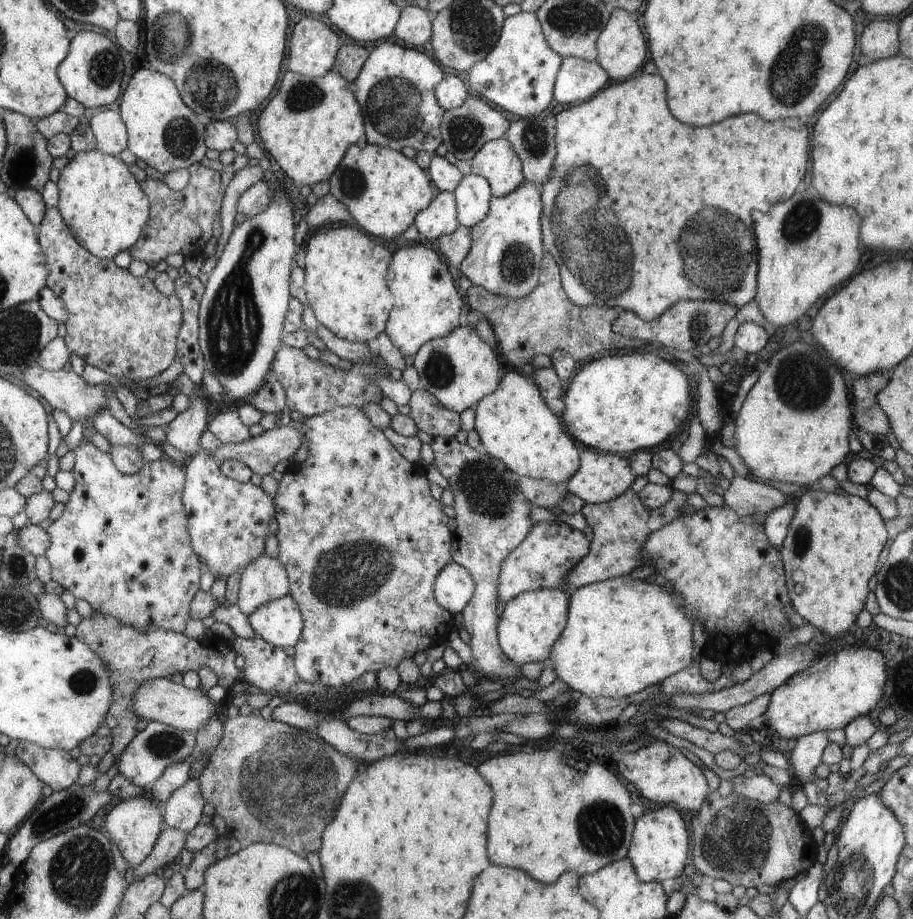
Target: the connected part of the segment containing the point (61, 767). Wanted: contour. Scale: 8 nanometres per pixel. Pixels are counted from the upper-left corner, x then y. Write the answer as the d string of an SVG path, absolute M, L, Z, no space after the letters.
M20 742L19 755L33 772L54 791L63 791L74 785L80 772L76 759L64 749L47 749L34 743Z

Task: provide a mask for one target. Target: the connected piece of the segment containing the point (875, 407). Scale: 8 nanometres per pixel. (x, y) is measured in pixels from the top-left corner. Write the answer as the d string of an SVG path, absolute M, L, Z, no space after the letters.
M880 371L856 378L852 384L855 424L860 426L860 431L877 434L880 438L888 432L891 424L884 409L878 404L877 394L889 383L889 378L888 372Z

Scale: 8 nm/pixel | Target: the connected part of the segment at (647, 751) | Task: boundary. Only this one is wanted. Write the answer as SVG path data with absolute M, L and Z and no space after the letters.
M658 740L636 752L626 752L617 763L618 772L636 789L637 795L656 804L676 804L678 808L696 814L708 800L708 784L702 770L667 742Z

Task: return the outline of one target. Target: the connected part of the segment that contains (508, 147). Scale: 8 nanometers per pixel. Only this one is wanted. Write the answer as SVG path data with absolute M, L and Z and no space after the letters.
M506 137L486 143L470 161L472 173L486 177L486 180L489 180L494 197L509 195L510 192L516 191L525 182L524 165L521 157L518 156L513 143Z

